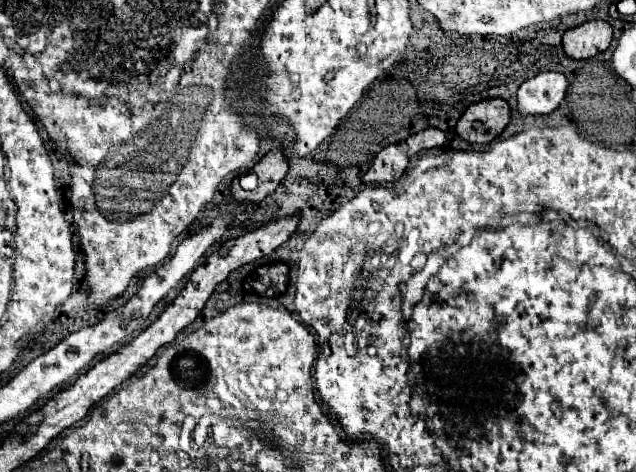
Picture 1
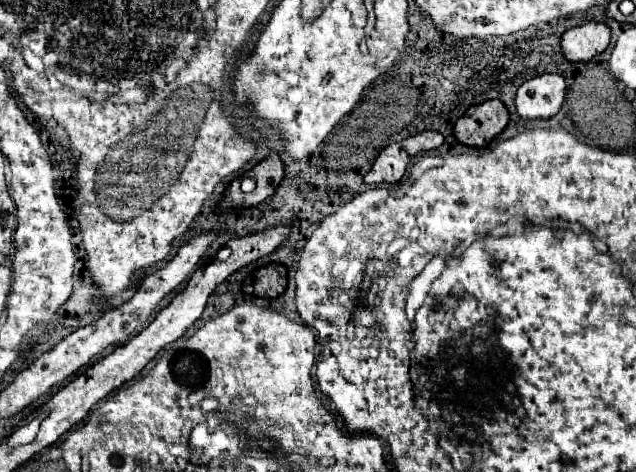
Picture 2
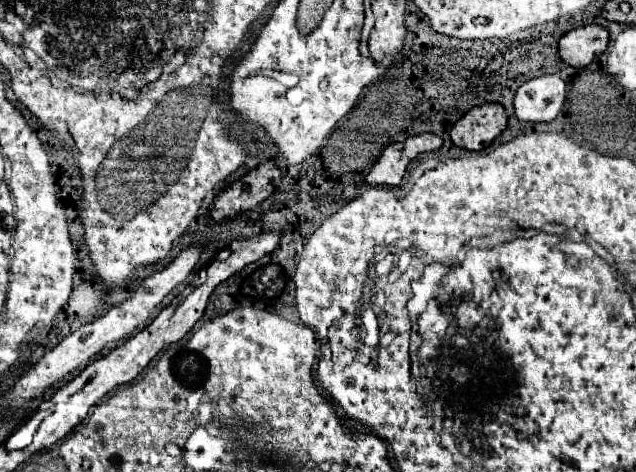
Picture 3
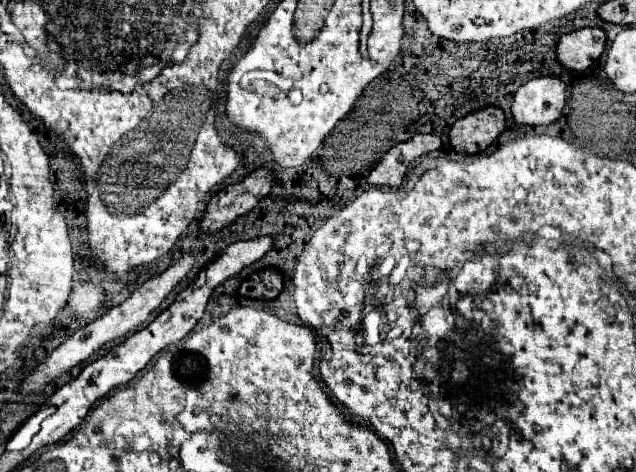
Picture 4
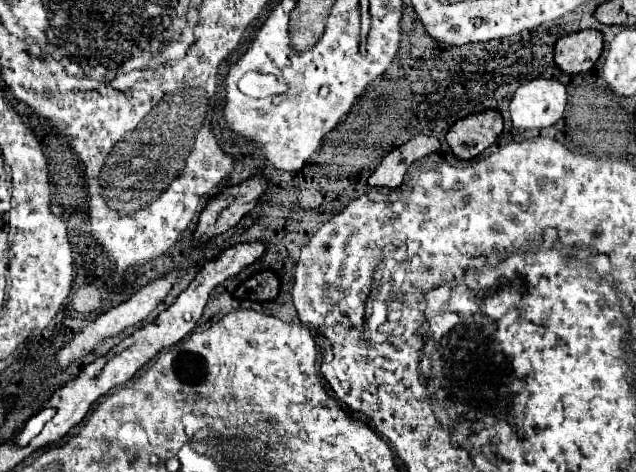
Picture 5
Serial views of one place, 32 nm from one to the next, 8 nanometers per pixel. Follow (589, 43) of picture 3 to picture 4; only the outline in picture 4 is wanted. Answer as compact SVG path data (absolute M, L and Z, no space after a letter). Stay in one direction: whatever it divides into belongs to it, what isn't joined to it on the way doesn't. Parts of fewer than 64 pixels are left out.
M586 26L564 34L558 40L558 60L568 70L586 70L606 48L606 32L598 26Z

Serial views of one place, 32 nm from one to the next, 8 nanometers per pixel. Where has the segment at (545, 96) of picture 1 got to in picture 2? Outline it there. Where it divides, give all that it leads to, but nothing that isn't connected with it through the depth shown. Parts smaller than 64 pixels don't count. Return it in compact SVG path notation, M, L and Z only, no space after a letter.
M540 74L526 80L516 92L516 110L520 118L550 118L566 96L566 80L560 74Z

